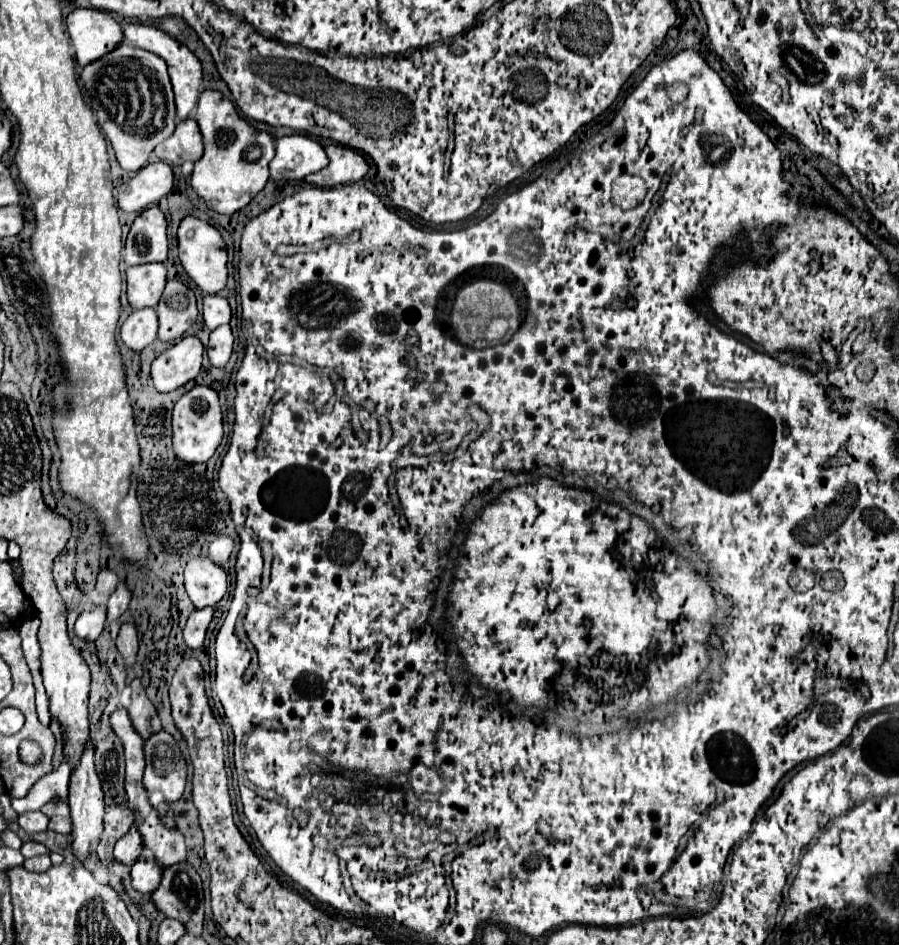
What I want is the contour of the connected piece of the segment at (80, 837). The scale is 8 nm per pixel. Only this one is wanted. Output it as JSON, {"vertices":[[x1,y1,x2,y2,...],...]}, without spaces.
{"vertices":[[93,740,85,744,85,752,81,754,77,768,73,768,71,772,69,806,71,806,71,818,73,818,73,854,77,856,77,860,85,860,89,854,91,840,99,840,103,834,103,790,93,764]]}

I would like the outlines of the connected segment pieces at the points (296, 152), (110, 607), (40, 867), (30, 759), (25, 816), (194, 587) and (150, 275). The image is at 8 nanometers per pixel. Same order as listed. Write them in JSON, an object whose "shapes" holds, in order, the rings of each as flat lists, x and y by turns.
{"shapes":[[[293,134,277,140,277,154,271,168,271,180,301,180,329,164,323,146,309,136]],[[119,582,115,592,111,594,107,603,107,620,106,626,112,623,114,617,120,617,129,606,131,602,131,590,127,586,127,582]],[[33,856,33,858,25,858,23,868,31,870,31,872,45,872,47,868,51,868,51,860,49,856]],[[25,740,19,748,19,756,25,764,37,764,37,760,41,760,41,748,37,748,37,742,33,740]],[[23,812,19,814,17,824,29,832,43,832,47,830,47,816,43,816,43,812]],[[199,556,185,566,185,590,195,608,215,606,227,592,227,574,207,556]],[[165,264,131,266,127,274,127,300,131,308,157,308,165,288]]]}

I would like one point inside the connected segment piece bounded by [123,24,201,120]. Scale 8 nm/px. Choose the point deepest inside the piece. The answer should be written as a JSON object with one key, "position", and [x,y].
{"position":[184,69]}

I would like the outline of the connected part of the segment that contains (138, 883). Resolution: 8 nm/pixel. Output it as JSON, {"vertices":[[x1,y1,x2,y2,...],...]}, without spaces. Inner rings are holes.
{"vertices":[[139,856,137,862,131,866,131,878,133,878,133,886,143,892,155,892,159,880,161,880,161,864,157,864,157,860,153,860,153,856]]}

